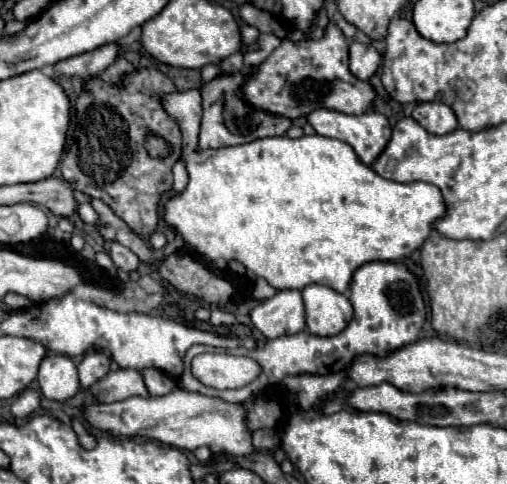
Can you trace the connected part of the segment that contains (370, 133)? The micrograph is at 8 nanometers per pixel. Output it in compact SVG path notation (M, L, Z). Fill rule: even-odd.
M319 108L319 110L313 110L313 112L307 114L307 122L315 128L317 134L347 142L355 150L357 158L363 164L371 164L381 154L381 150L387 146L387 142L391 138L391 126L389 126L387 118L383 114L377 114L377 112L367 112L367 114L361 114L361 116L349 116L349 114L343 114L343 112Z

